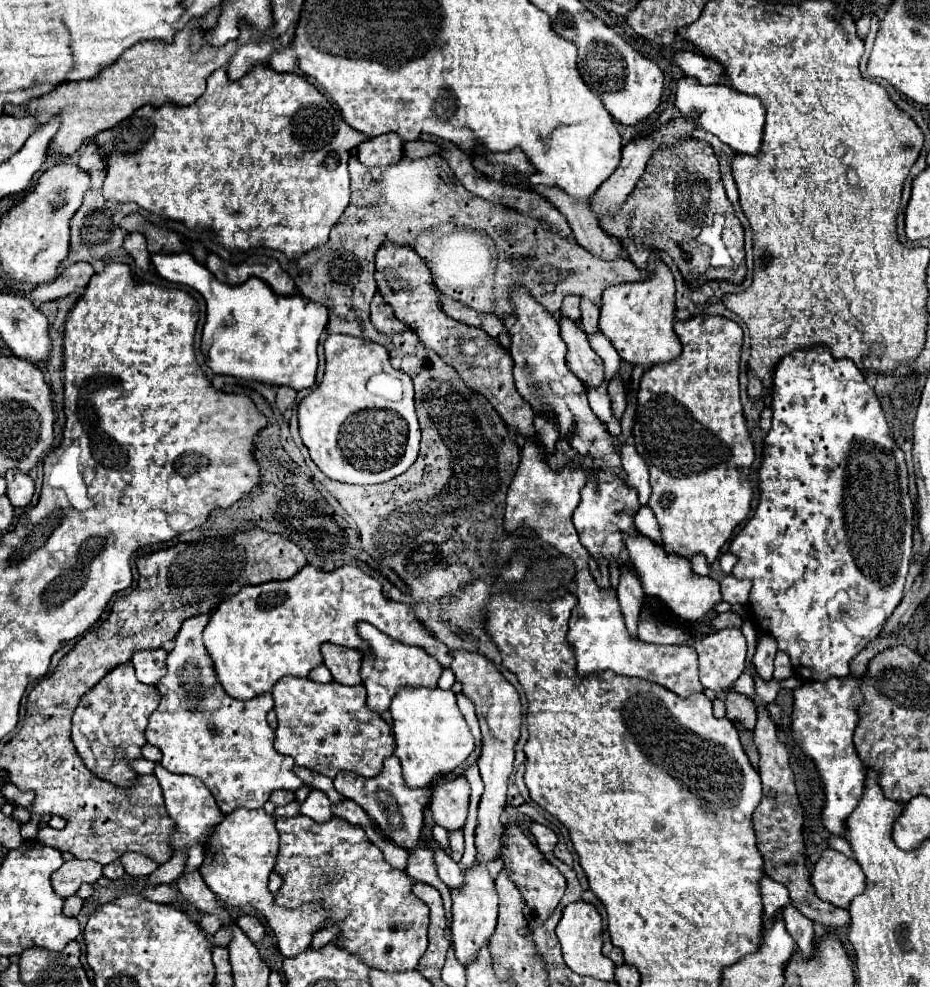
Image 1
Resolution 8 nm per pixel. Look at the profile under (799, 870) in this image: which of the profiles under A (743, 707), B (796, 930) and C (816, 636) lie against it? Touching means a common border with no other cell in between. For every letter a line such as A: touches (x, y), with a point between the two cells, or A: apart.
A: touches (756, 717)
B: touches (801, 913)
C: touches (798, 677)

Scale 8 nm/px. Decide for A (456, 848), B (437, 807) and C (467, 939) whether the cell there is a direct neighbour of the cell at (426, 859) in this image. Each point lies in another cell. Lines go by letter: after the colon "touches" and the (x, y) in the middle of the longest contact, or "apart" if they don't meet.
A: apart
B: apart
C: touches (451, 909)

